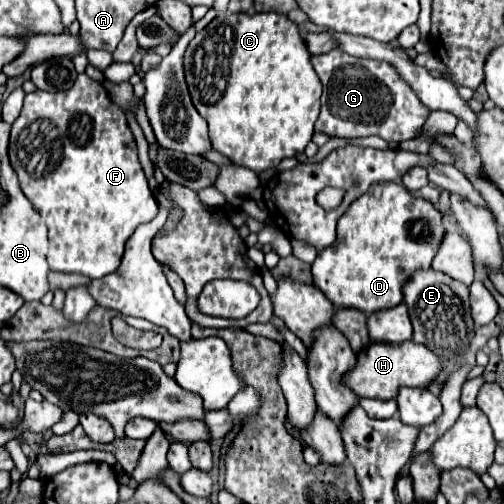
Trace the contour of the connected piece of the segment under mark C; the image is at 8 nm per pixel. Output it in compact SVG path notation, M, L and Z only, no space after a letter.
M276 12L216 16L202 32L194 36L184 54L186 84L192 102L208 122L212 148L224 154L232 164L262 174L276 168L284 158L292 158L308 146L320 110L322 84L310 64L310 52L304 48L298 26Z

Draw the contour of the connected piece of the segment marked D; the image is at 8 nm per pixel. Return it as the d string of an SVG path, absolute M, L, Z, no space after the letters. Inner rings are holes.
M394 182L376 184L340 216L338 240L312 264L312 284L336 308L356 308L364 314L388 310L402 302L402 286L412 272L430 268L442 236L442 214L430 202ZM374 190L380 190L380 198Z

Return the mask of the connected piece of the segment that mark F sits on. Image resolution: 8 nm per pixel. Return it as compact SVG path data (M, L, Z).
M80 74L70 90L36 90L26 94L24 108L12 124L8 158L18 174L20 188L48 226L50 270L76 272L90 280L112 274L120 266L126 240L140 224L150 222L158 214L154 192L138 162L136 142L126 114L108 98L106 88L86 74Z

